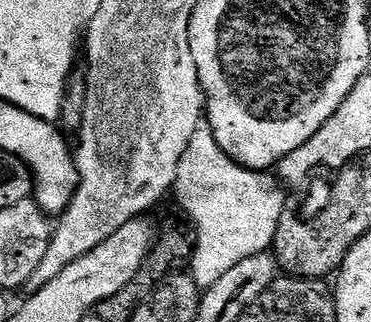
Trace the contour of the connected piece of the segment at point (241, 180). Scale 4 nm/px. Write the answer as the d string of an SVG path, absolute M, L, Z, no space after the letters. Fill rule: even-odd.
M204 119L199 123L188 139L188 151L184 151L172 190L183 211L194 220L196 244L188 272L199 289L210 289L236 263L273 246L276 227L288 209L285 191L273 172L246 169L234 162L216 143L210 122Z

